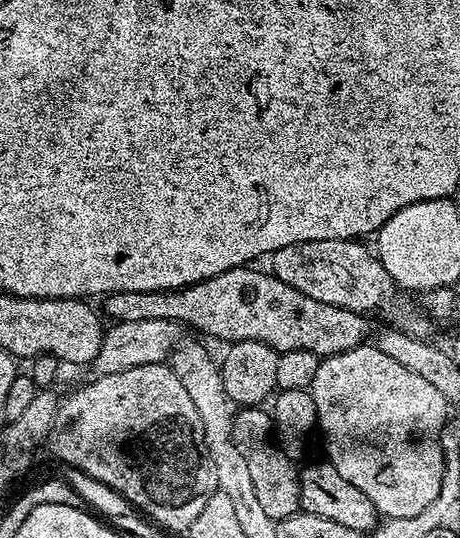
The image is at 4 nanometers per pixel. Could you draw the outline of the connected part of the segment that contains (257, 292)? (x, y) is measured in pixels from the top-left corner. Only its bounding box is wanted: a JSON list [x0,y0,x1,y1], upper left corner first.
[103,266,368,359]

